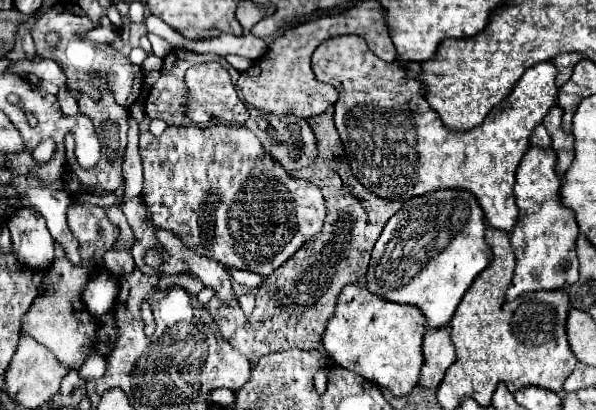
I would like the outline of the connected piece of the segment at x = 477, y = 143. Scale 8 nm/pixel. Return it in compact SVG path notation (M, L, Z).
M337 36L337 38L329 38L329 40L325 40L325 42L315 50L315 54L313 54L313 72L315 72L317 80L327 82L327 84L333 84L333 86L337 88L337 92L339 92L339 100L335 102L335 126L337 126L337 132L339 132L339 136L341 136L345 154L347 154L347 158L349 158L353 176L355 176L367 190L371 190L371 192L377 194L379 198L387 198L387 200L401 200L401 198L408 200L413 198L413 196L421 196L421 194L427 194L427 192L433 192L433 190L445 190L445 188L461 188L461 190L467 190L467 192L471 192L471 194L477 198L477 202L479 202L479 206L481 206L481 210L483 210L485 222L487 222L491 228L509 232L509 230L515 226L515 222L517 222L517 204L515 204L515 198L513 198L515 170L517 170L517 166L519 166L519 162L521 162L521 158L523 158L523 154L525 154L525 150L529 148L529 136L531 136L533 128L535 128L537 124L543 122L545 114L547 114L549 108L555 104L555 98L557 98L557 86L555 86L557 68L553 68L551 62L541 62L541 64L535 64L533 68L529 68L529 70L519 78L519 82L516 83L512 92L498 105L501 106L501 113L499 114L495 108L493 113L495 112L496 116L489 114L481 126L477 126L477 128L473 128L473 130L469 130L469 132L451 132L451 130L447 130L447 128L443 126L443 122L439 120L439 116L429 108L429 104L427 104L427 100L425 100L425 86L423 86L423 84L419 82L419 78L415 76L415 74L419 74L419 70L421 70L421 64L403 66L403 64L399 64L397 60L395 60L395 62L383 62L381 58L377 58L377 56L367 48L365 40L359 38L359 36Z

